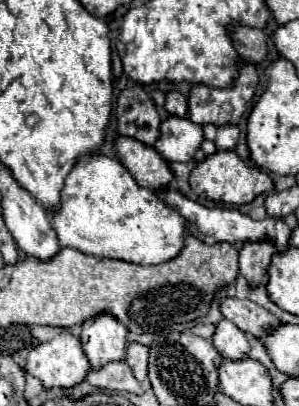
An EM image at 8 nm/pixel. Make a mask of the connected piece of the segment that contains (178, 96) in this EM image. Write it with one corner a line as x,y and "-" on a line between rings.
168,91
166,93
166,109
168,109
168,113
176,113
178,117
186,117
186,111
188,111
186,97
180,91

